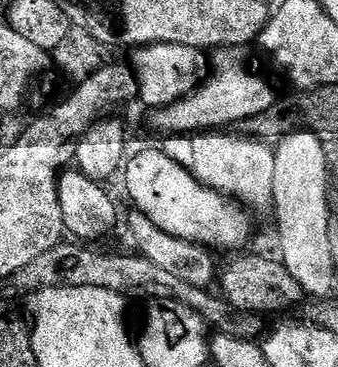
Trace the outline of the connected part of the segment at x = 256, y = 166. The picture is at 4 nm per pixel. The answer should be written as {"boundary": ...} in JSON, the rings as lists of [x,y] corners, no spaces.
{"boundary":[[[210,129],[194,134],[190,138],[193,140],[189,143],[189,156],[184,156],[183,159],[185,168],[204,187],[210,187],[211,190],[218,191],[226,197],[236,197],[248,204],[254,212],[261,211],[264,207],[265,210],[272,208],[275,185],[274,148],[244,133],[225,134],[229,133],[221,129]]]}

